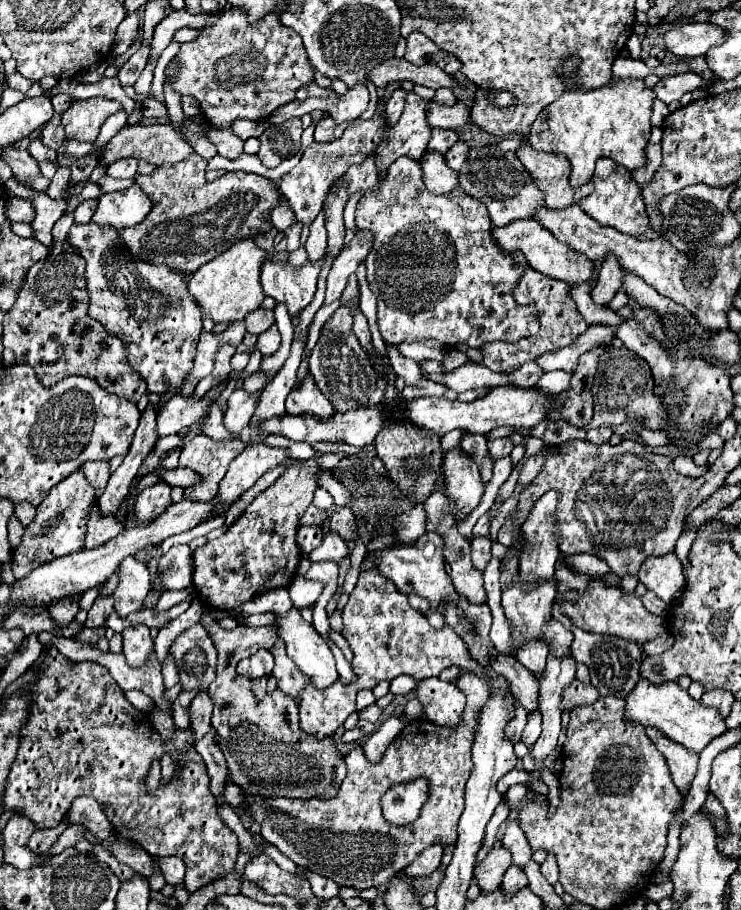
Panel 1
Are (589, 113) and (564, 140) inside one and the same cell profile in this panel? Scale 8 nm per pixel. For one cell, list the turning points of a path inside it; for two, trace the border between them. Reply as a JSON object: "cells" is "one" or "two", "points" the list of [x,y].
{"cells":"one","points":[[580,129]]}

